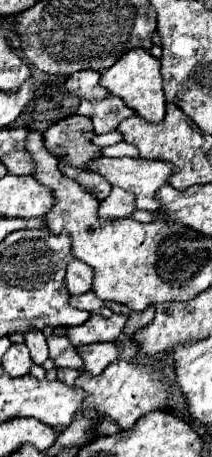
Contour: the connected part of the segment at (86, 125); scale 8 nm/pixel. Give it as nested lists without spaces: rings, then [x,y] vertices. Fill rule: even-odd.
[[[69,116],[53,124],[45,134],[45,146],[59,158],[67,154],[67,162],[75,168],[85,168],[87,162],[101,156],[101,148],[91,142],[95,130],[87,116]]]

